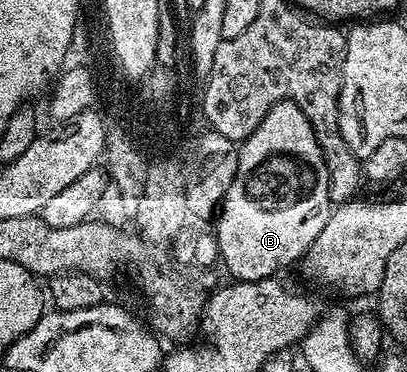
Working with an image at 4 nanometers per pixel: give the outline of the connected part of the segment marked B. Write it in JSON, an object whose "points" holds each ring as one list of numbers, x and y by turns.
{"points":[[277,102,267,112,267,116,263,116,263,120,259,124,259,128,255,128,255,132,251,132,251,136,247,136,245,141,240,143,237,152,237,171,231,180,231,188,227,188,225,198,221,201,219,213,215,218,215,233,217,232,217,248,216,253,219,255,219,262,229,269,229,278,239,282,254,282,255,280,263,280,280,275,284,266,300,263,305,253,311,248,311,244,315,240,315,236,319,236,319,232,323,232,323,224,327,224,331,213,331,203,329,201,329,172,325,163,325,153,321,150,321,145,317,139,317,133,314,132,313,126,307,120,307,116,294,102]]}

